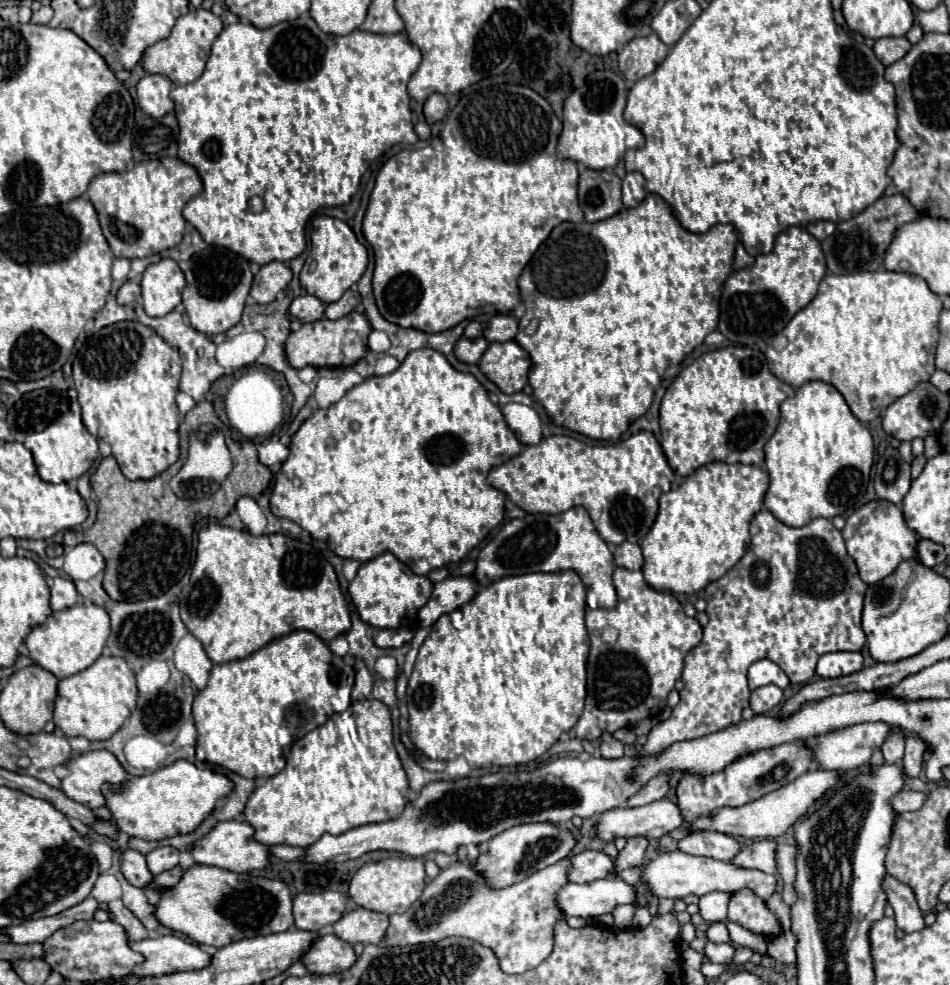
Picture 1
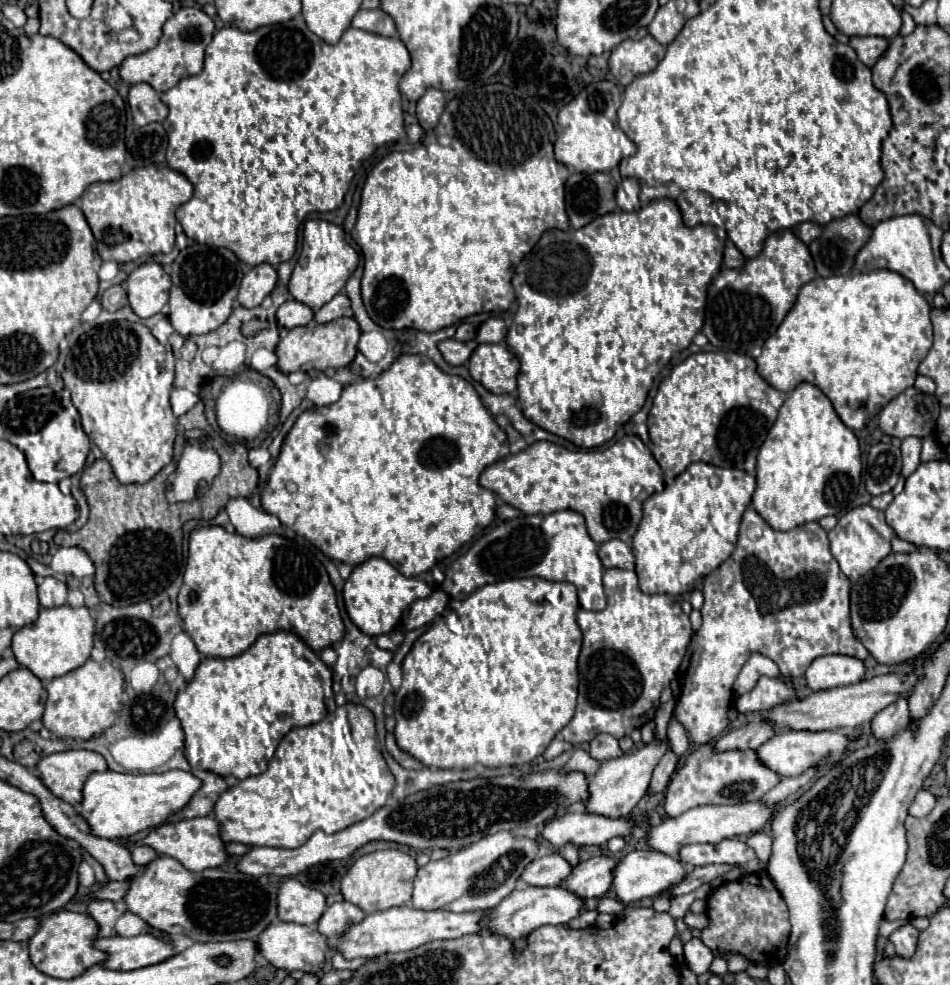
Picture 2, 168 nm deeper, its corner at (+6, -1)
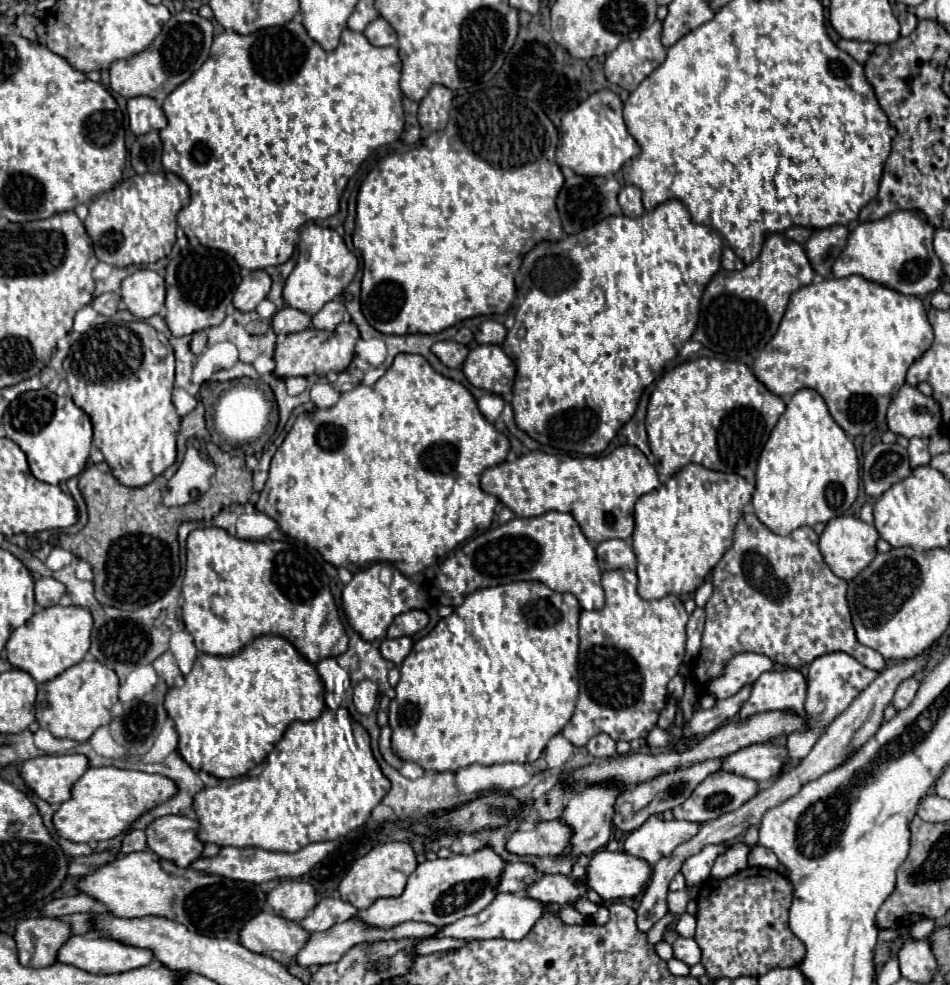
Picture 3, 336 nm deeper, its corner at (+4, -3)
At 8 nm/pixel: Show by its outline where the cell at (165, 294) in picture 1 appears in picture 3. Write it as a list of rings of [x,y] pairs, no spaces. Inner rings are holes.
[[[141,268],[123,280],[121,298],[135,318],[155,316],[165,306],[165,280],[157,272]]]

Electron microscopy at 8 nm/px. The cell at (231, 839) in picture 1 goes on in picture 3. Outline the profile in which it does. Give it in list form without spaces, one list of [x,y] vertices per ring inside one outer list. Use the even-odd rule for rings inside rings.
[[[187,816],[155,818],[145,830],[147,848],[179,868],[187,868],[203,852],[203,842],[197,840],[197,830],[197,820]]]

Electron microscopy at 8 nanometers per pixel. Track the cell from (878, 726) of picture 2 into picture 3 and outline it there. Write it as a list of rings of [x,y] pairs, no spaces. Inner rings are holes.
[[[907,678],[907,680],[903,680],[903,682],[899,684],[895,696],[893,696],[893,704],[895,704],[895,708],[897,708],[897,710],[907,708],[907,706],[911,704],[911,700],[915,698],[917,688],[919,688],[919,682],[917,682],[915,678]]]

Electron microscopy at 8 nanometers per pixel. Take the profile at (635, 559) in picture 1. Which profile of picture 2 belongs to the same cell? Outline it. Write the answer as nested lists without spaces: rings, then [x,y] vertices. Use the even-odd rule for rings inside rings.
[[[609,540],[601,544],[599,558],[605,568],[623,568],[623,570],[635,570],[635,556],[629,544],[621,540]]]

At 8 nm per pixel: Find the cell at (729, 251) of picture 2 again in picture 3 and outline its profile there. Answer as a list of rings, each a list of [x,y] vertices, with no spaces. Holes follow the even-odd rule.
[[[725,248],[723,250],[723,256],[721,256],[721,266],[725,270],[741,270],[743,268],[743,262],[735,256],[735,252],[731,248]]]

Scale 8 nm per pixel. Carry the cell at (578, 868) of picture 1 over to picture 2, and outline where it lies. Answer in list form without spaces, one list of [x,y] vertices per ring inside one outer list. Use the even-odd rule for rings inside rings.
[[[549,854],[531,862],[525,868],[521,880],[525,880],[529,886],[557,886],[565,882],[565,878],[569,878],[573,870],[575,866],[561,854]]]

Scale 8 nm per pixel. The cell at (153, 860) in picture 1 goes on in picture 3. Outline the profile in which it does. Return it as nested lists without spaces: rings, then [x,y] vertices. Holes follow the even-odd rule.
[[[129,830],[121,842],[121,852],[129,854],[129,852],[141,852],[141,850],[147,850],[145,832],[143,830]]]

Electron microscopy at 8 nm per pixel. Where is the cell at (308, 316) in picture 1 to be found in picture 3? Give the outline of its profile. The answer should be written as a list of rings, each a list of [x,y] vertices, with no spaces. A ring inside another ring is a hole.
[[[285,306],[273,316],[271,324],[273,324],[273,330],[277,334],[293,334],[293,332],[301,332],[301,330],[309,328],[311,316],[301,312],[301,310],[295,310],[291,306]]]

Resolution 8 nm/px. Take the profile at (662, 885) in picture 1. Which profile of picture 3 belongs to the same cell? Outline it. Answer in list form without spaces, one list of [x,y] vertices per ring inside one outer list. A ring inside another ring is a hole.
[[[599,850],[587,864],[587,886],[603,900],[633,898],[649,884],[653,868],[635,856],[623,852]]]

